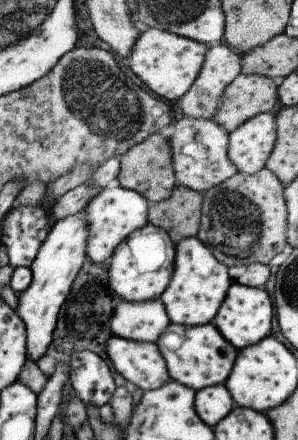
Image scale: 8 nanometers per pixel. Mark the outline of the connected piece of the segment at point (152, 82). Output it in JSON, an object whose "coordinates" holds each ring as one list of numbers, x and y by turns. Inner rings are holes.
{"coordinates":[[149,28,137,37,133,51,127,57,127,65,151,93,167,101,176,101,185,95,185,91,197,78,207,46,185,37]]}

